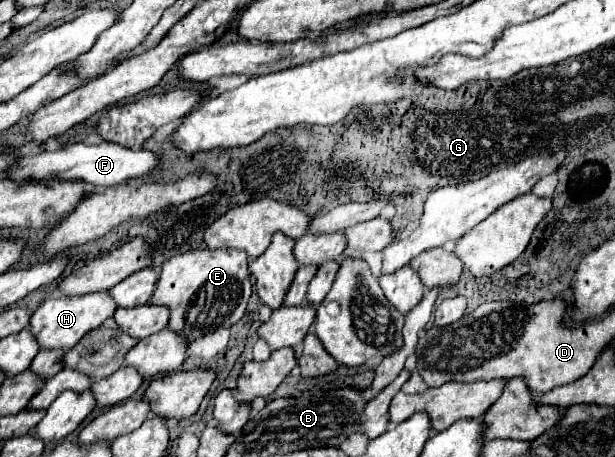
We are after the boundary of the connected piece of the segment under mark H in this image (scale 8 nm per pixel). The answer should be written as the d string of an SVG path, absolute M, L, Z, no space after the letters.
M92 292L86 296L56 296L46 300L30 320L32 334L36 336L40 348L52 350L52 348L62 348L70 350L72 346L78 344L78 340L92 328L98 328L104 320L112 318L116 312L116 302L112 302L112 296L108 292Z

